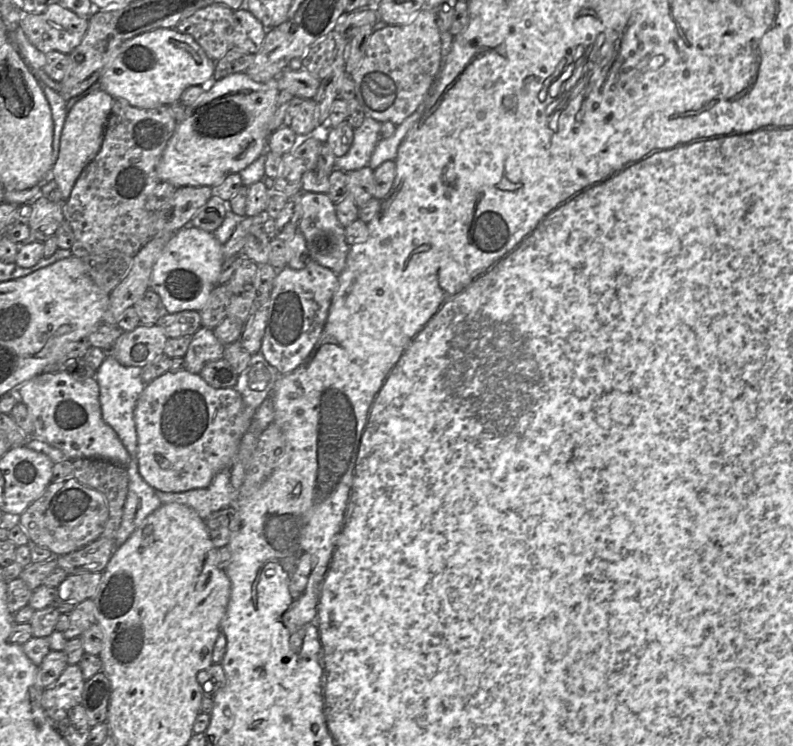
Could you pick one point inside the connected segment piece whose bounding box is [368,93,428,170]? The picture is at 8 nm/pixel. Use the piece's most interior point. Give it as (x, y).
(386, 149)

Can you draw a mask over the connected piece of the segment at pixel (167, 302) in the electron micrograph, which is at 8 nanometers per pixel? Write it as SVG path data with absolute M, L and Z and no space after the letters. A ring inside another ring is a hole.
M185 226L175 232L156 261L150 278L150 289L161 298L161 306L173 314L185 310L200 312L208 301L224 263L223 245L207 232Z

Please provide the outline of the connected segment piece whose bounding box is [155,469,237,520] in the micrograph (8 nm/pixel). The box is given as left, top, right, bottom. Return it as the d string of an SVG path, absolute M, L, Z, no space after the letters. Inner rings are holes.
M229 469L218 472L206 488L186 492L155 490L162 504L179 503L193 509L203 520L210 514L234 505L237 491L231 484Z

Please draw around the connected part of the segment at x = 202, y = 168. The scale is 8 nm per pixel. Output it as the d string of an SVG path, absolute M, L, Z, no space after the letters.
M236 73L216 81L214 86L203 92L190 106L190 115L178 122L174 133L167 143L158 166L161 182L174 187L209 186L214 187L224 181L232 173L239 173L249 166L268 148L269 123L275 110L279 93L276 78L265 82L257 82L245 73Z

